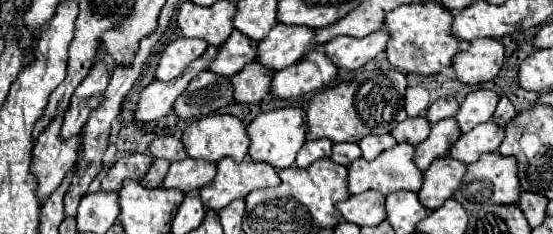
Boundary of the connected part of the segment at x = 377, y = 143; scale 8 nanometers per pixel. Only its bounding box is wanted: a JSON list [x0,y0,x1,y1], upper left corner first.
[358,134,398,160]

